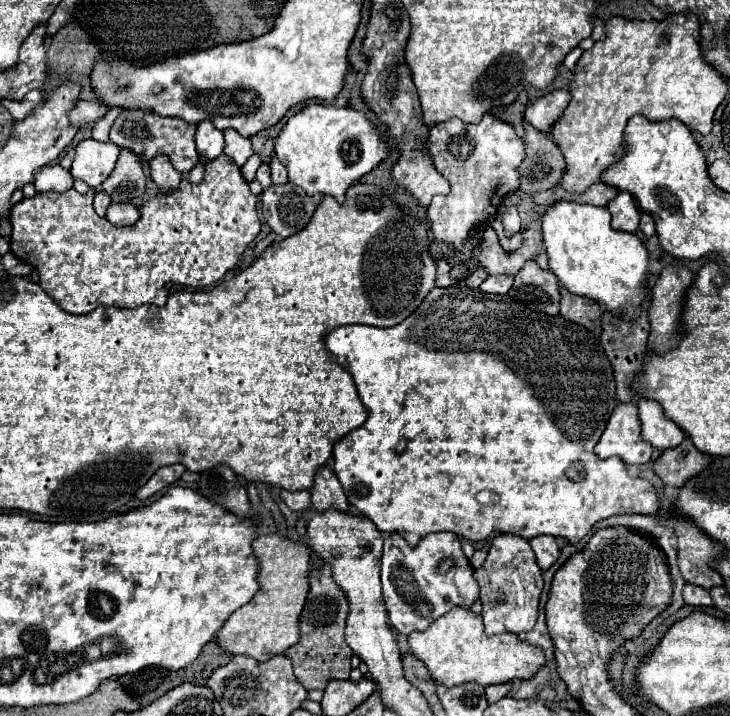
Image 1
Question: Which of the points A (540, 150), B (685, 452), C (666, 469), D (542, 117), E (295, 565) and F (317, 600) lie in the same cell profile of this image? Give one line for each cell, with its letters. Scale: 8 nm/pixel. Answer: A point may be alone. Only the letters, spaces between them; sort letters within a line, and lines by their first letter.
A
B C
D
E
F

